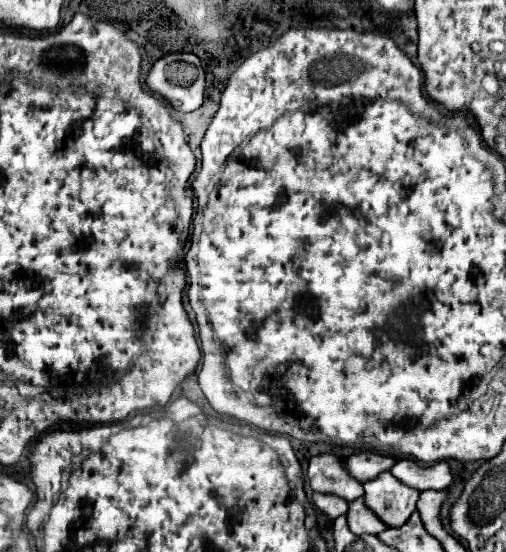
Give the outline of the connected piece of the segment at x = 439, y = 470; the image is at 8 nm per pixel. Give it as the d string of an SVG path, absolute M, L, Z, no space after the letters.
M398 460L392 468L390 474L404 482L406 486L412 486L420 492L424 490L444 490L452 482L452 474L446 462L438 462L432 466L420 466L414 460Z

